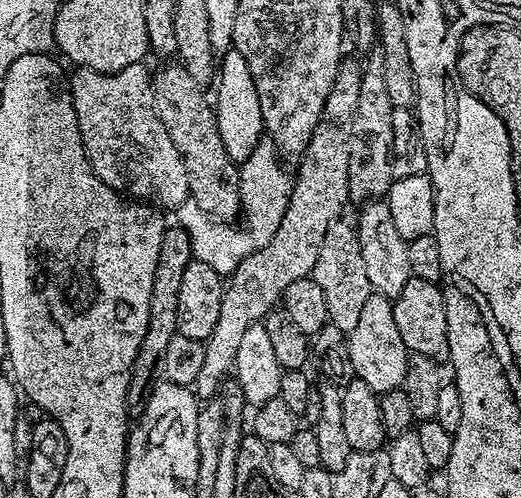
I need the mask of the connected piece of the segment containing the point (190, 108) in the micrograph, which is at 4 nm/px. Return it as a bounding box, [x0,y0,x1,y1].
[152,62,241,222]

